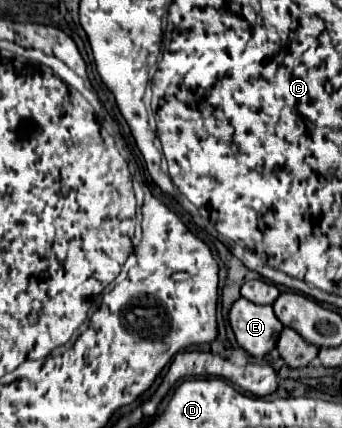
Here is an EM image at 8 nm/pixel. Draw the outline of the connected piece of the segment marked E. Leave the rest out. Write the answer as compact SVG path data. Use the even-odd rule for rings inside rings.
M243 297L233 303L229 311L229 325L239 347L243 347L251 357L265 357L271 349L275 349L277 333L283 329L271 305L255 305Z

